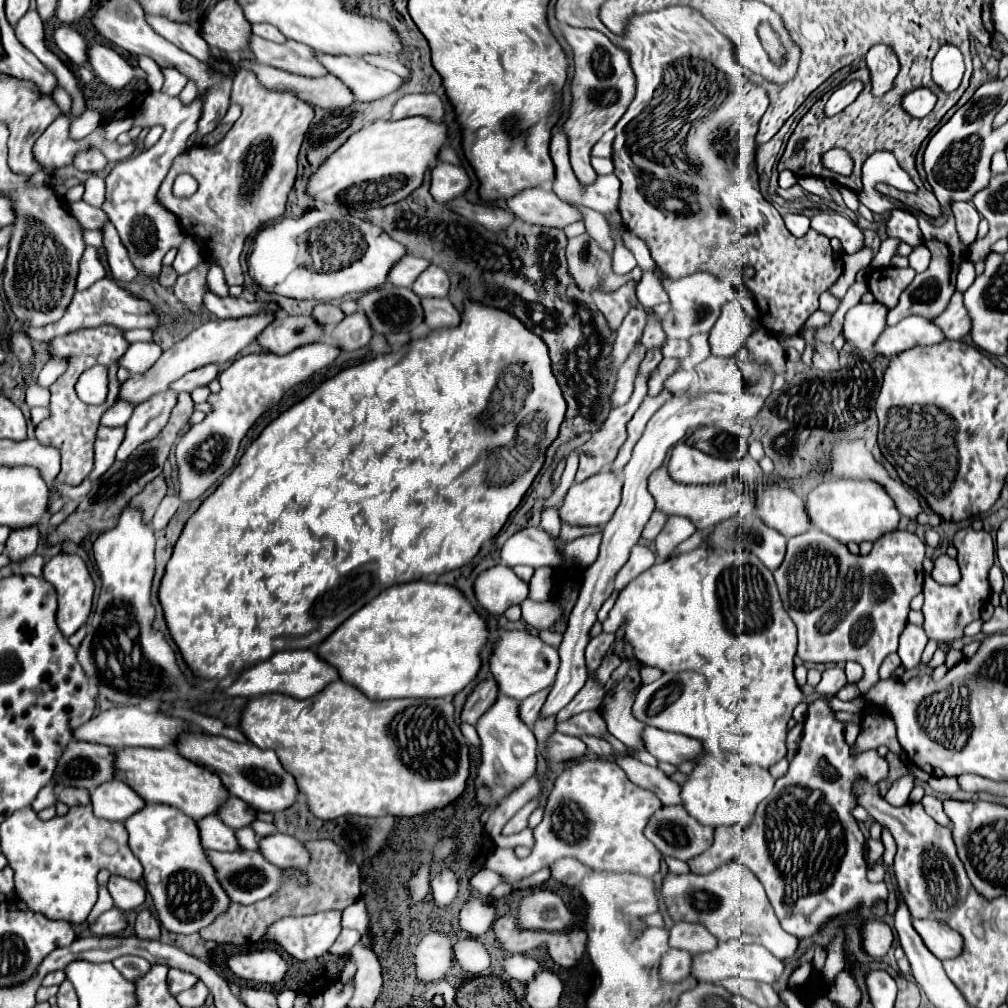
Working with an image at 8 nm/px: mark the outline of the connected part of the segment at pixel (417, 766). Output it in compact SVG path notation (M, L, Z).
M334 680L320 694L304 698L304 700L294 700L292 696L284 696L284 694L264 694L260 698L252 698L246 704L246 708L242 710L240 730L248 738L248 742L252 742L254 746L264 748L264 750L268 748L268 750L274 750L278 754L278 760L282 762L282 766L294 776L300 794L306 796L308 810L312 810L312 814L320 820L334 820L334 818L340 818L340 816L346 816L346 814L368 816L368 818L386 816L386 814L390 814L390 816L420 816L428 810L442 808L442 806L450 804L452 800L456 800L464 792L466 778L468 778L468 768L470 768L470 764L468 764L468 742L466 742L466 738L462 736L462 732L458 728L458 720L454 718L452 698L428 698L428 700L402 698L402 700L374 702L374 700L366 698L358 688L354 688L354 686L350 686L342 680Z

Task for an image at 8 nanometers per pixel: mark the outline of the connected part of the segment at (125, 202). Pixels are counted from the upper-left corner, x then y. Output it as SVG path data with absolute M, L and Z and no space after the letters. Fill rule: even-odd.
M152 92L142 110L133 117L133 127L141 125L160 124L164 126L162 138L148 150L142 150L136 156L120 160L110 174L106 176L106 202L102 210L108 214L110 222L118 230L122 244L130 252L130 260L140 270L142 276L152 278L162 270L162 258L172 246L180 246L184 240L184 232L180 230L178 218L164 210L156 202L156 192L160 182L166 178L174 158L186 150L186 140L196 132L196 122L200 118L200 98L196 98L190 106L184 106L180 98L170 98L162 92Z

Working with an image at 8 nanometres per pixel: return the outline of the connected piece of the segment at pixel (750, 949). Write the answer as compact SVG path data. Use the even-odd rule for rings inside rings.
M736 938L728 942L718 942L718 946L712 952L694 954L692 968L690 968L690 976L696 978L698 982L716 982L716 980L740 976L740 978L748 978L756 982L774 984L782 976L782 972L784 972L784 964L776 960L776 956L772 956L768 950L764 950L764 946L742 944L742 942L736 942Z

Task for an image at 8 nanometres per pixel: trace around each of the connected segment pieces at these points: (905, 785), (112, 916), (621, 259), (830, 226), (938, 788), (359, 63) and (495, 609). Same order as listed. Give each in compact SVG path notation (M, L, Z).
M908 772L906 776L902 776L902 778L898 778L892 786L890 786L890 790L886 792L886 802L888 804L892 804L892 806L904 806L906 802L908 802L908 794L910 794L910 790L914 788L914 776Z
M112 908L96 918L94 924L90 924L90 932L96 936L112 936L120 934L126 928L126 918L118 908Z
M611 226L612 236L615 241L614 250L612 251L612 268L617 274L629 273L637 266L636 259L630 250L622 242L622 232L625 228L616 228Z
M814 214L810 218L812 230L816 230L822 236L838 238L842 242L842 248L846 254L856 254L864 246L864 234L862 230L848 218L840 214Z
M932 776L928 780L928 784L930 784L930 788L934 792L940 792L940 794L954 794L958 790L956 778L938 778L938 776Z
M316 52L316 60L328 70L328 74L340 78L360 102L378 100L394 92L404 80L390 70L370 66L362 58L354 56L332 56Z
M502 564L480 572L472 588L478 604L492 616L504 614L506 608L520 604L528 594L528 584L516 578L512 568Z

